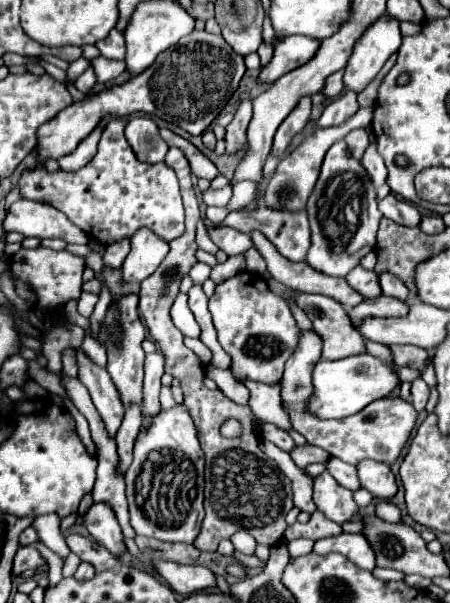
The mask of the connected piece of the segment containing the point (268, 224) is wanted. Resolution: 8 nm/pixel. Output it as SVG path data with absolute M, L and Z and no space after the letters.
M258 204L254 210L244 210L244 212L230 212L228 218L222 222L224 226L232 226L240 232L254 232L254 230L260 230L276 248L278 252L292 260L292 262L300 262L306 258L306 252L308 252L308 246L310 246L310 226L308 226L308 216L306 216L306 210L296 210L296 212L290 212L290 210L280 210L280 208L268 208L264 204Z

